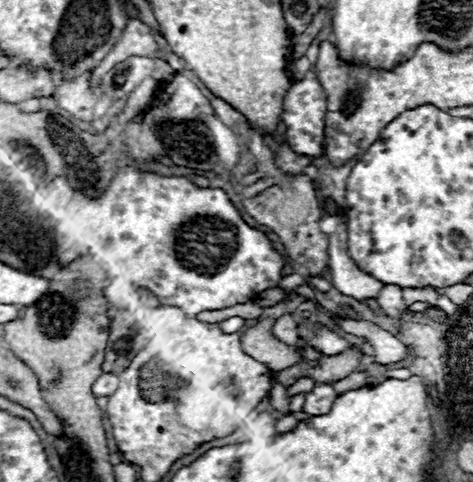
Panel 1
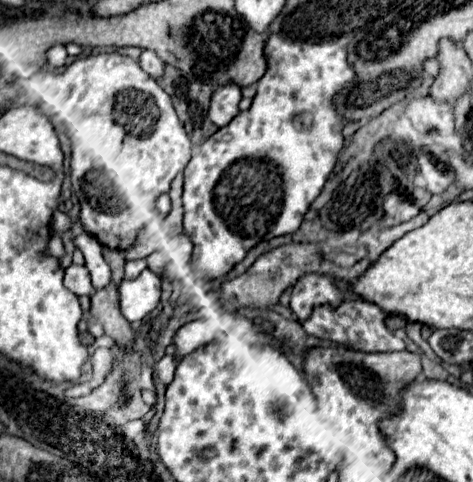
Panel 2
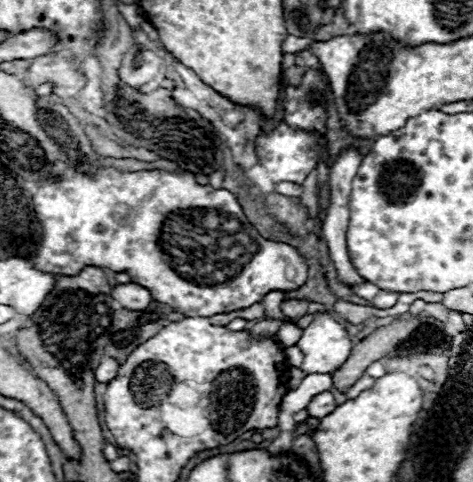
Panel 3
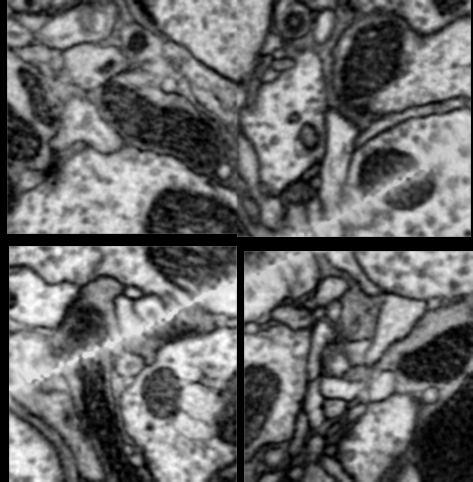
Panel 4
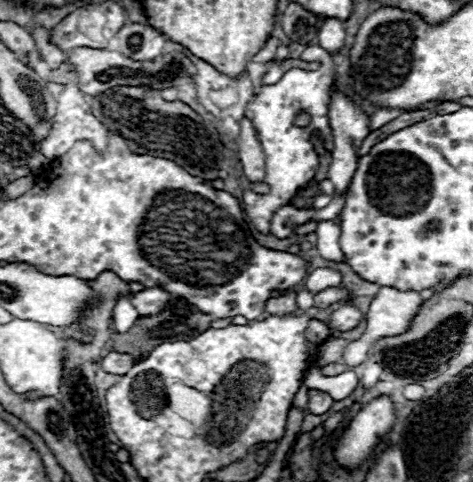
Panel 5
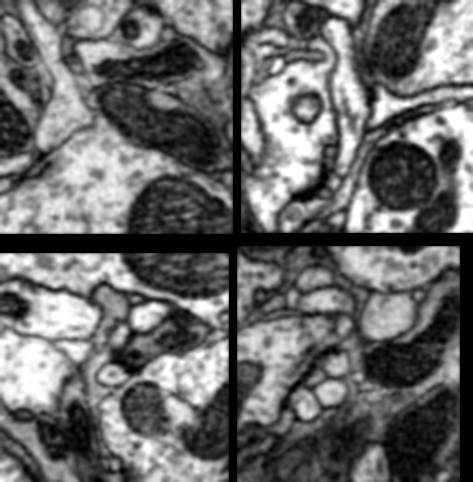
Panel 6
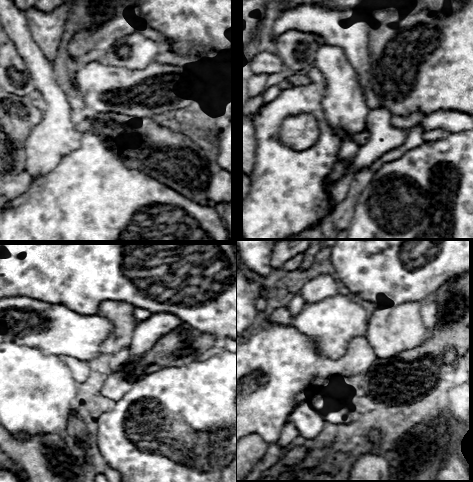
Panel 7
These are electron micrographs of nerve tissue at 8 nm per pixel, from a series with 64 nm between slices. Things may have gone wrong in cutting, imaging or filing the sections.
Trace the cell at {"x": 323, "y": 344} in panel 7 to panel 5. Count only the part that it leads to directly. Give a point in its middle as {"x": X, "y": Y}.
{"x": 328, "y": 297}

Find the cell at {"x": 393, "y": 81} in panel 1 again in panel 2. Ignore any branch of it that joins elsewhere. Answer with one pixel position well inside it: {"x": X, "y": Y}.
{"x": 355, "y": 390}

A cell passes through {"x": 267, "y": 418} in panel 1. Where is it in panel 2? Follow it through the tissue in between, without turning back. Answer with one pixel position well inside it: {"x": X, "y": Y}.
{"x": 61, "y": 222}

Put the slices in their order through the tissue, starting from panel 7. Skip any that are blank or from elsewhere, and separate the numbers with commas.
7, 6, 5, 4, 3, 2, 1

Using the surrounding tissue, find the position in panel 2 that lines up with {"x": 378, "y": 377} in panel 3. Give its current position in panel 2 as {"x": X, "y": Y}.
{"x": 92, "y": 339}

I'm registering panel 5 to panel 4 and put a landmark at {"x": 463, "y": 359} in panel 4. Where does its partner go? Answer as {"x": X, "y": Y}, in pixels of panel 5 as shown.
{"x": 451, "y": 353}

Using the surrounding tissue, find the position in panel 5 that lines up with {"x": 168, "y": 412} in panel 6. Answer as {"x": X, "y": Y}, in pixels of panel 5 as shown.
{"x": 176, "y": 401}

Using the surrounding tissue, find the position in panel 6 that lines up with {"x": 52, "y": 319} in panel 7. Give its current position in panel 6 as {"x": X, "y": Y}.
{"x": 52, "y": 306}

